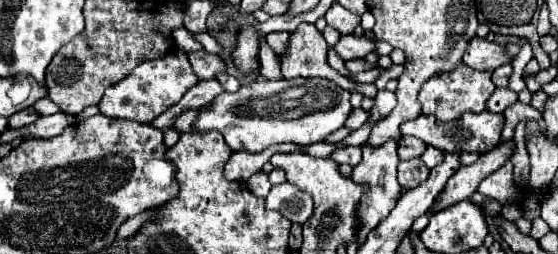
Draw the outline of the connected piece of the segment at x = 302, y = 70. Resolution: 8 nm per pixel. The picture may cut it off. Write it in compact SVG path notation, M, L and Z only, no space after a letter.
M300 23L298 29L290 35L290 43L288 43L286 53L280 57L282 75L284 75L284 79L294 79L294 77L322 77L322 79L334 81L336 85L348 89L350 93L362 93L364 97L376 97L378 89L374 85L360 85L360 83L354 83L354 81L342 77L338 71L334 71L328 65L328 59L326 57L328 57L328 43L324 41L324 37L316 29L316 25L312 25L312 23Z

